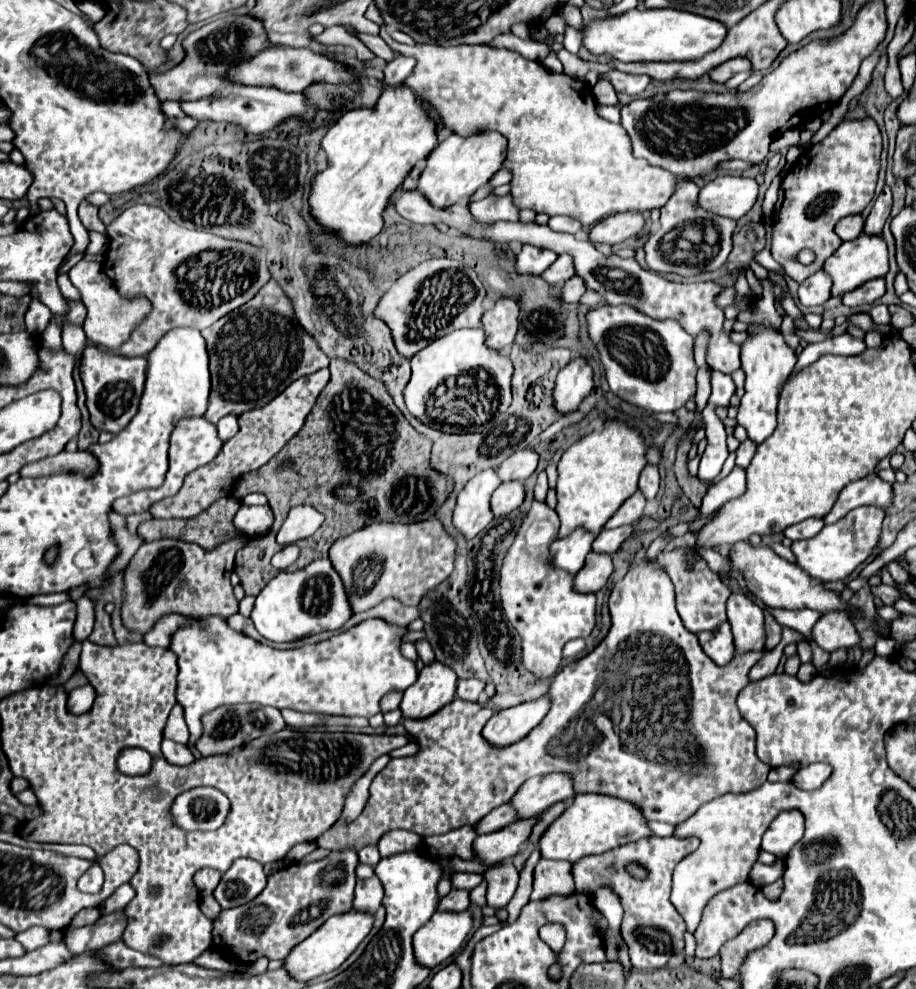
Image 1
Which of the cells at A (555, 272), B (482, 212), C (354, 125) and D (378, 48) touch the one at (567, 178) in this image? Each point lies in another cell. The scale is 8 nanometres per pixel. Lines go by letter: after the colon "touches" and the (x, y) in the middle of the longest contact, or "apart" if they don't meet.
A: apart
B: touches (513, 202)
C: touches (415, 95)
D: touches (388, 44)

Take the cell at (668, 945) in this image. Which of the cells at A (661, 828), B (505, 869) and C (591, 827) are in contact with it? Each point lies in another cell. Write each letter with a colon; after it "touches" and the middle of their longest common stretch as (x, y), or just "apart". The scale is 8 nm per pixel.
A: touches (662, 836)
B: apart
C: touches (612, 847)

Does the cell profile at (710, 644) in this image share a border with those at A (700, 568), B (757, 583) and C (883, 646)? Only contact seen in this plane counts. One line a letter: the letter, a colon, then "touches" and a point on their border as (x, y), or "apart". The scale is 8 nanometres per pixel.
A: touches (714, 629)
B: apart
C: apart

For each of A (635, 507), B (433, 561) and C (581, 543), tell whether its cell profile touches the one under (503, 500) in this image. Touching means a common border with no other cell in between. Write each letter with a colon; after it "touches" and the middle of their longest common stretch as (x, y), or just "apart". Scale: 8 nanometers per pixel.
A: apart
B: apart
C: apart

